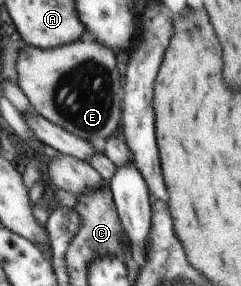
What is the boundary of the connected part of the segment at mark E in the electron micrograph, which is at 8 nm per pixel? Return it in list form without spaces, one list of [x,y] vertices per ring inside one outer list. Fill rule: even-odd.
[[[78,40],[53,49],[41,50],[25,44],[17,59],[17,74],[16,84],[27,96],[34,110],[46,120],[89,142],[93,139],[107,139],[119,133],[124,96],[123,78],[117,68],[116,53],[105,45]]]

